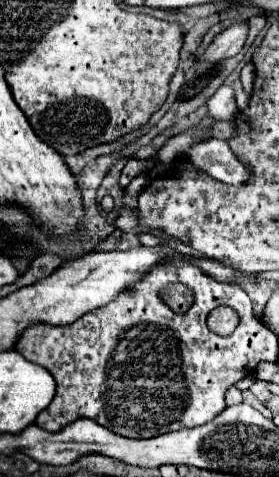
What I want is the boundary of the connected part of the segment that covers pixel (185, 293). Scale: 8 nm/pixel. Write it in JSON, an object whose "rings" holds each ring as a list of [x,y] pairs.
{"rings":[[[170,285],[164,291],[164,299],[174,311],[186,311],[192,305],[192,291],[184,285]]]}

